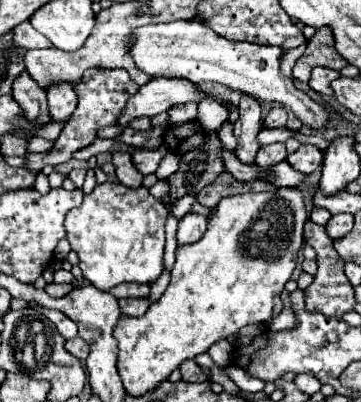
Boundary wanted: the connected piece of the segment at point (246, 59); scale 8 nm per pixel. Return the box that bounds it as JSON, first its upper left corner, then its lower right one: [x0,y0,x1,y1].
[131,21,331,129]

